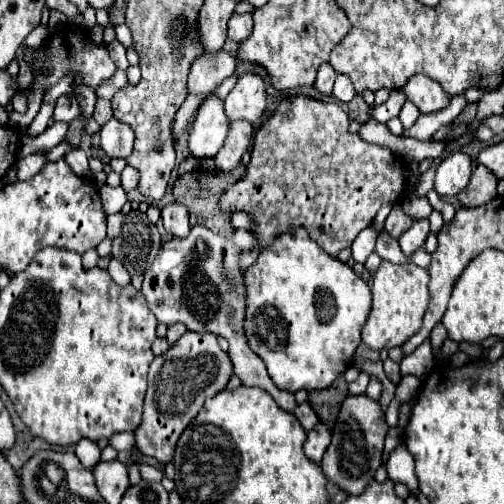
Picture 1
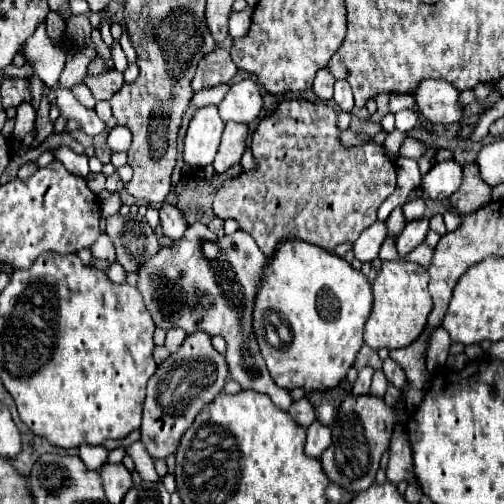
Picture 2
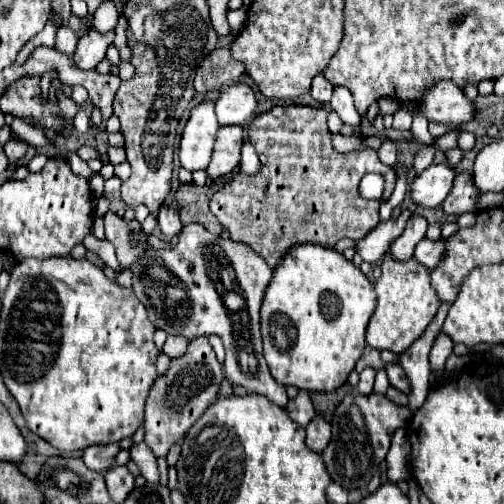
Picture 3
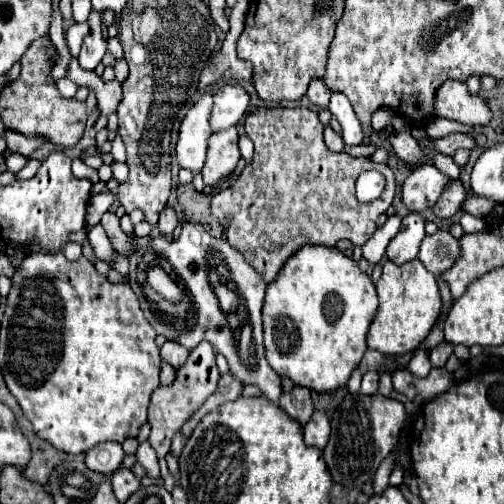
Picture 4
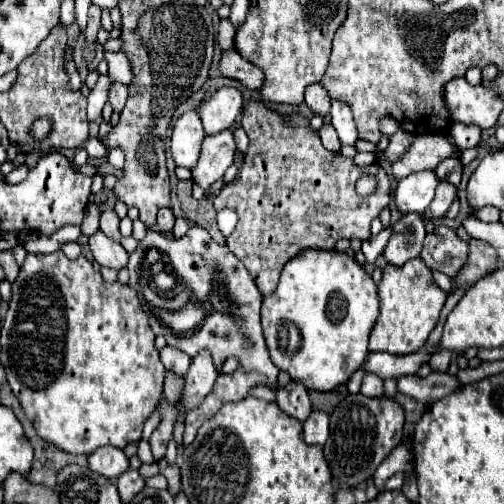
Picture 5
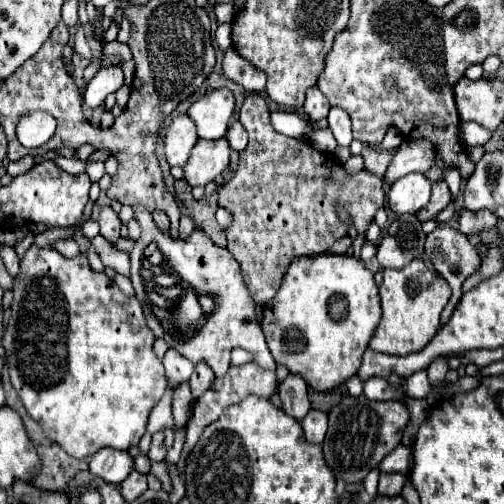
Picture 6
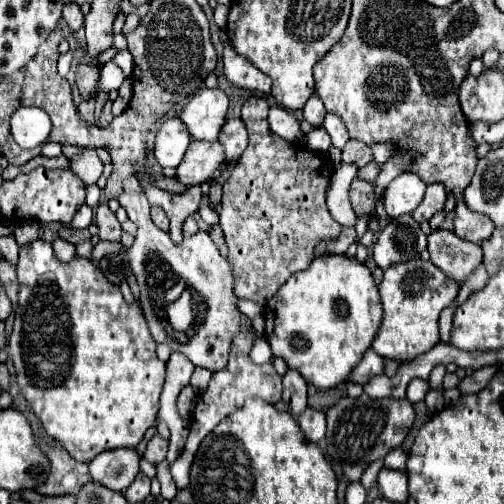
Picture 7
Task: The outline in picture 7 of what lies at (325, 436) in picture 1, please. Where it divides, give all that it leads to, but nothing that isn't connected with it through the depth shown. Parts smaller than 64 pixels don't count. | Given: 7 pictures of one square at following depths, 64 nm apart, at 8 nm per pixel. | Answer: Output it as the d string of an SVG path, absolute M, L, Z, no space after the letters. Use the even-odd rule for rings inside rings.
M306 408L300 416L298 416L298 426L304 432L304 436L310 442L320 442L324 438L326 432L326 420L324 420L324 412L314 410L314 408Z

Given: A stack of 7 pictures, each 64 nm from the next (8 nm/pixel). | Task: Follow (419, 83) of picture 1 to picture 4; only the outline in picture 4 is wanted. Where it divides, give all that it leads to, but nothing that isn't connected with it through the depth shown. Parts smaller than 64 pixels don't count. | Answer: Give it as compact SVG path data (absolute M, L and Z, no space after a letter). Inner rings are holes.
M446 80L436 92L436 116L468 126L488 126L492 110L480 94L470 94L466 82Z

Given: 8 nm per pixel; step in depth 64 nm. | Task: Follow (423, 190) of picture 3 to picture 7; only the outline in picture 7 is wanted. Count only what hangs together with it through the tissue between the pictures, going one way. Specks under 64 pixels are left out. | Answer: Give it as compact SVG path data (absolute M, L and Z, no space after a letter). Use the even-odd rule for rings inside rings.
M400 174L396 176L386 192L384 192L384 208L390 218L410 214L424 198L426 184L416 174Z

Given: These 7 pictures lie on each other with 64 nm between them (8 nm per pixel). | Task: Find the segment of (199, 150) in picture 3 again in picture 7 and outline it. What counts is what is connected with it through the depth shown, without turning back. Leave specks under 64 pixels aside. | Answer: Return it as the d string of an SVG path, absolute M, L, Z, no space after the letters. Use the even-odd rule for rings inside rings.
M178 118L164 120L156 132L154 158L162 168L176 168L190 144L190 134Z

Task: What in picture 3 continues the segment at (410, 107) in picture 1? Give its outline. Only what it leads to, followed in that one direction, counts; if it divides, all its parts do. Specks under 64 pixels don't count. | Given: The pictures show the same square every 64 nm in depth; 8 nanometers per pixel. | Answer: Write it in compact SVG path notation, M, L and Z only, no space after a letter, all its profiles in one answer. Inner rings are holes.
M400 108L394 114L394 130L410 130L410 124L412 124L412 114L408 110Z

